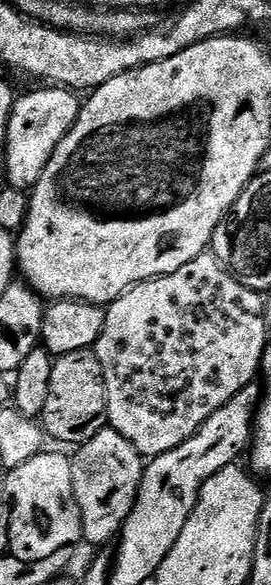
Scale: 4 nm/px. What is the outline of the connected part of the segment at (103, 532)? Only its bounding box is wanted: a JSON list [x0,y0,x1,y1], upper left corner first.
[72,425,144,544]

